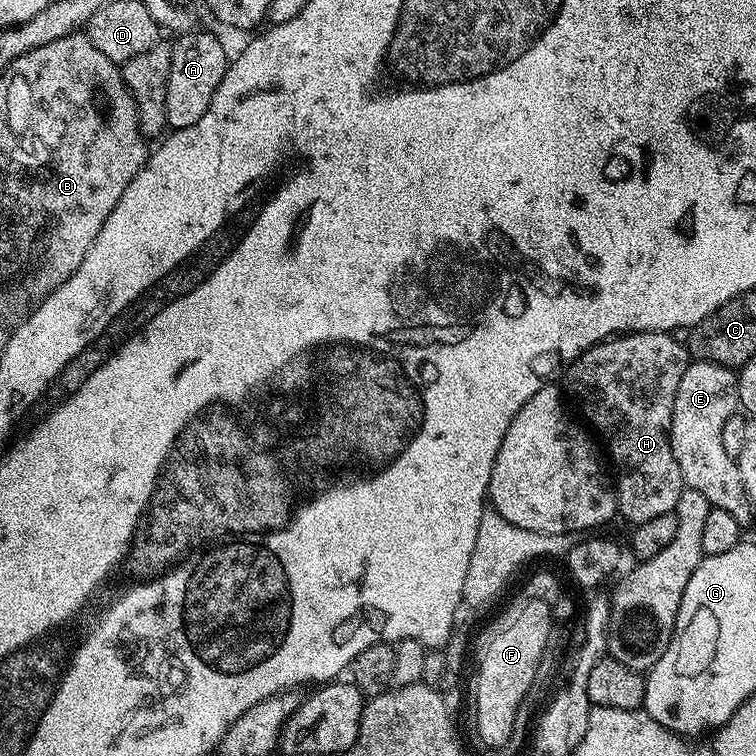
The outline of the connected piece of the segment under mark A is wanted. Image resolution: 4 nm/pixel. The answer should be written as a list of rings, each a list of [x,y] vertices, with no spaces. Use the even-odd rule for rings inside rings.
[[[189,30],[177,35],[171,41],[170,78],[166,82],[166,118],[167,127],[175,130],[194,126],[202,114],[210,106],[210,98],[214,98],[214,90],[218,90],[218,82],[226,74],[230,63],[230,52],[212,32],[196,32]]]

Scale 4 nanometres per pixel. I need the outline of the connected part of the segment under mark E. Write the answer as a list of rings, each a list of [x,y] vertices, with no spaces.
[[[693,359],[686,374],[682,374],[682,382],[678,382],[670,442],[685,485],[701,492],[714,508],[734,514],[742,526],[748,526],[754,506],[746,494],[739,463],[722,446],[722,426],[738,412],[736,377],[733,369],[713,360]]]

